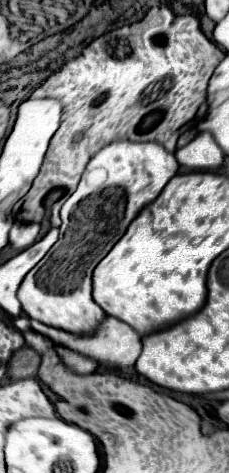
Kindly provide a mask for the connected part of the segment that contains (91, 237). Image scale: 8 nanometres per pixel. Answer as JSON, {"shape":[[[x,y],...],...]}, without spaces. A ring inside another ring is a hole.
{"shape":[[[115,140],[101,148],[87,164],[77,190],[67,198],[61,208],[61,236],[57,244],[47,252],[47,256],[25,276],[19,288],[19,300],[23,304],[23,312],[29,318],[35,318],[43,324],[63,328],[73,334],[91,334],[95,332],[97,324],[105,318],[105,312],[95,300],[91,298],[91,274],[95,266],[105,258],[105,254],[121,240],[131,220],[149,204],[153,202],[163,186],[177,174],[179,162],[173,152],[167,152],[157,142],[131,142],[131,140]]]}

